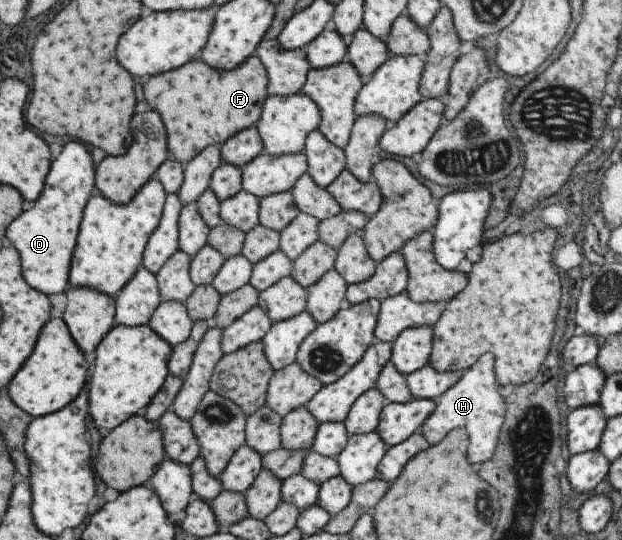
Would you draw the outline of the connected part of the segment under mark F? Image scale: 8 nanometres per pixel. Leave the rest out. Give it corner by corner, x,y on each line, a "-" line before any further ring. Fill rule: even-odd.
255,55
248,56
236,69
224,71
206,67
206,63
197,57
196,61
187,61
176,69
150,77
144,85
144,99
160,115
166,127
168,155
185,165
206,146
221,145
239,131
254,126
267,96
266,86
265,67

